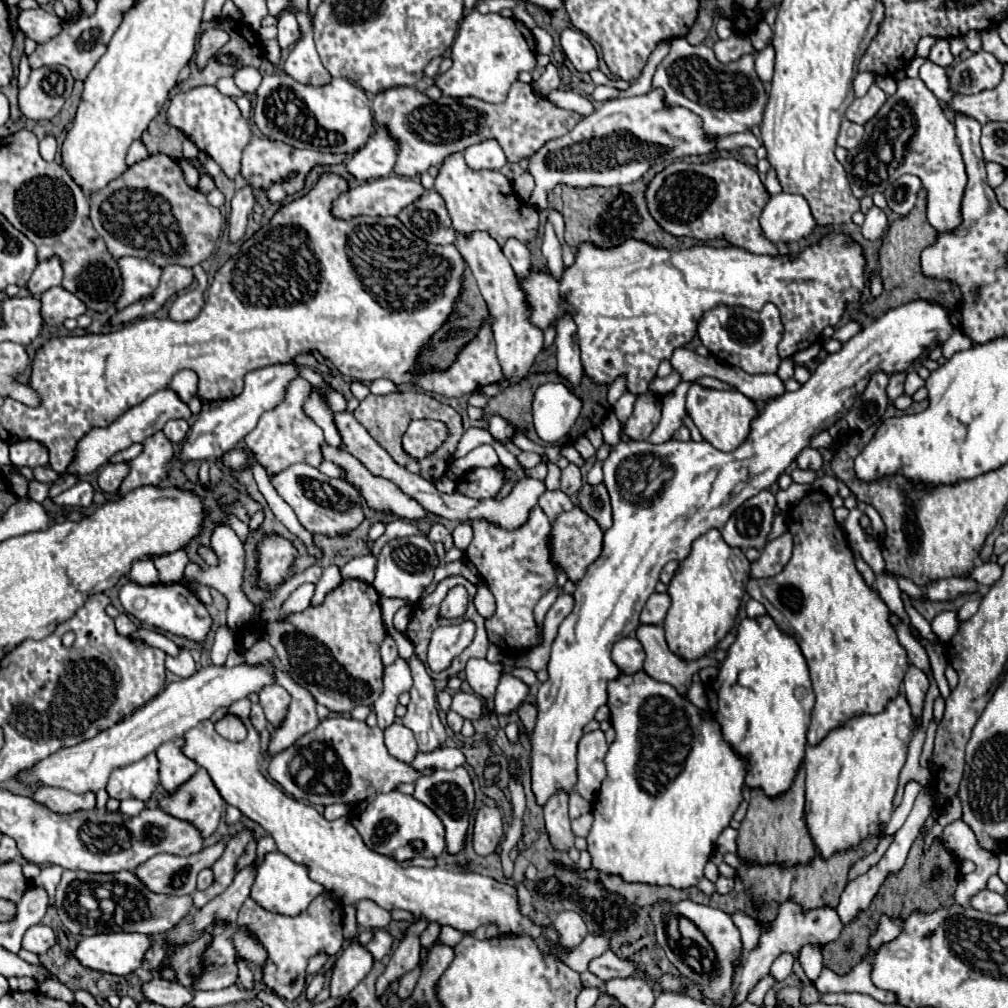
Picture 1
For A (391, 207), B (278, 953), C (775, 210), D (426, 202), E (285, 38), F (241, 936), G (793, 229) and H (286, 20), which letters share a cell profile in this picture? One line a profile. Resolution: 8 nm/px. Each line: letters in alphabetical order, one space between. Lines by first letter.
A
B
C G
D
E H
F

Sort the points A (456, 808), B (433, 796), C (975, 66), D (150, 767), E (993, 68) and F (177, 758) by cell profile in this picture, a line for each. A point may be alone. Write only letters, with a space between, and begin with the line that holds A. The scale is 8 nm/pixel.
A B
C E
D
F

